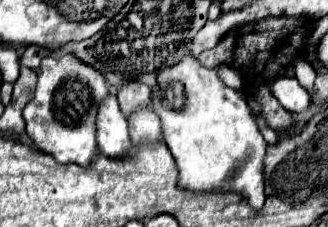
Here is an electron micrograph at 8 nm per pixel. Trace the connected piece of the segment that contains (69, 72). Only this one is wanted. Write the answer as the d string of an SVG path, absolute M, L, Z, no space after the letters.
M70 53L60 59L44 57L38 69L38 83L32 91L32 99L22 111L28 137L42 153L52 155L58 163L76 163L80 167L88 167L98 149L96 115L98 105L106 95L106 77L88 63L82 63L76 55Z

